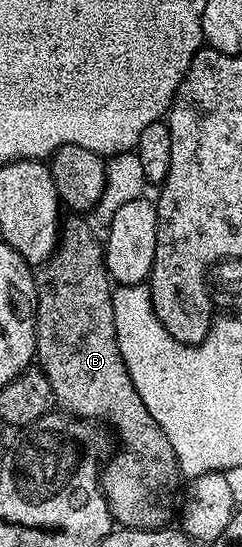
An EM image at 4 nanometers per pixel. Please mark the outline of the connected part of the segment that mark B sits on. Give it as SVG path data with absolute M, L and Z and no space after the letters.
M69 217L62 222L59 228L59 242L57 250L40 264L39 270L36 272L37 281L37 354L36 362L39 364L39 370L47 377L47 381L51 381L51 389L56 406L60 408L66 415L75 415L79 419L88 419L90 421L100 421L102 424L111 426L112 434L121 442L121 448L112 452L111 458L106 462L101 472L101 488L105 494L105 500L109 506L109 511L113 515L114 524L121 527L130 527L131 529L143 529L144 531L158 531L161 527L170 526L169 518L173 515L173 502L177 499L177 490L183 484L183 476L179 469L179 461L175 457L175 449L171 449L171 441L167 441L167 433L163 433L163 429L159 429L159 425L155 421L155 417L151 417L151 413L147 413L147 405L143 405L143 397L139 397L139 393L135 389L135 385L131 381L131 377L127 373L127 365L123 361L123 357L119 353L119 341L115 333L115 309L113 308L113 292L111 280L108 271L105 269L105 252L103 243L100 238L93 236L93 231L84 223L84 218Z

